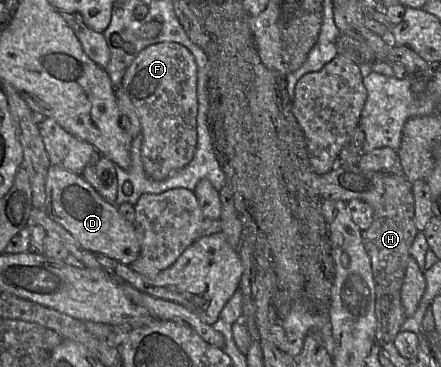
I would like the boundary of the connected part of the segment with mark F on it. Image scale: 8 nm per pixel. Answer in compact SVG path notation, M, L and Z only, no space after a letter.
M175 42L150 45L126 69L122 86L141 122L141 158L152 180L163 180L185 167L197 145L197 65L190 51Z

